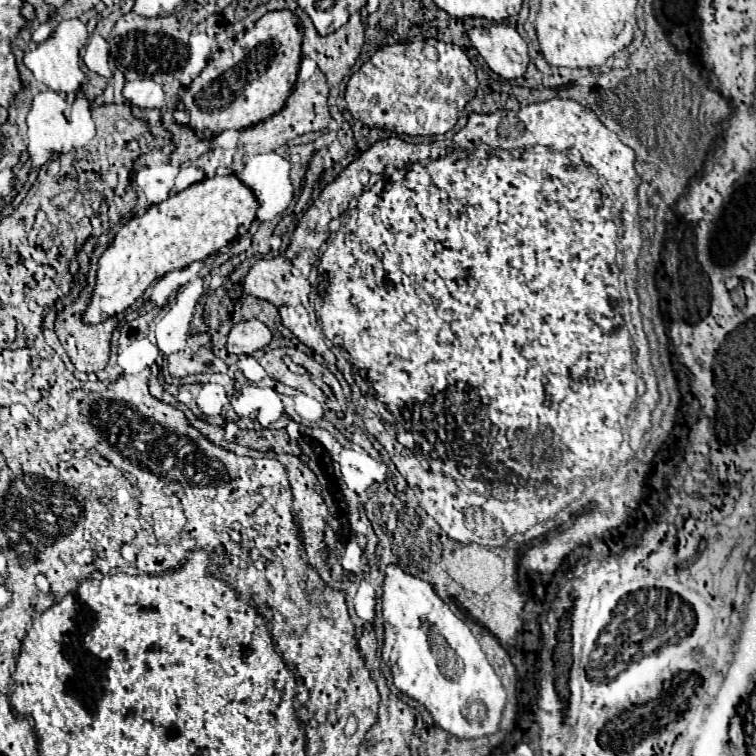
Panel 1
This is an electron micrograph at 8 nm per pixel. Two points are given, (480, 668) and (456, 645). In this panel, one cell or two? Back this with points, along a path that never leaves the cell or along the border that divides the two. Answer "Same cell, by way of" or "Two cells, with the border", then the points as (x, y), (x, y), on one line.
Same cell, by way of (469, 656)

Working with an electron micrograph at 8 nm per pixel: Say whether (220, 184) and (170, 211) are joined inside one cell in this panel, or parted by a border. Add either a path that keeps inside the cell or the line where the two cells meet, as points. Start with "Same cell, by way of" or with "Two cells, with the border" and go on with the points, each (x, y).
Same cell, by way of (212, 197)

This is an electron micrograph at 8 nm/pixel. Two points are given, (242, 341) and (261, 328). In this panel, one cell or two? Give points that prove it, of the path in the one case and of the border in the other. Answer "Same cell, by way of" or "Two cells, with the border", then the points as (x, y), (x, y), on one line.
Same cell, by way of (253, 335)

